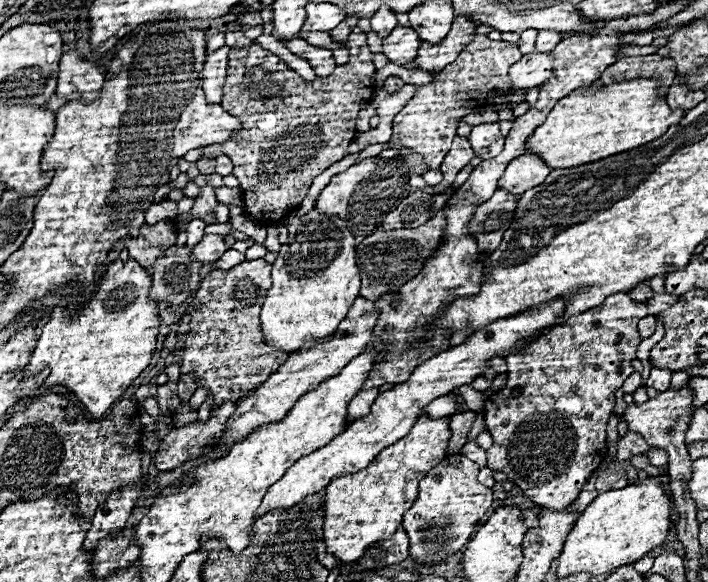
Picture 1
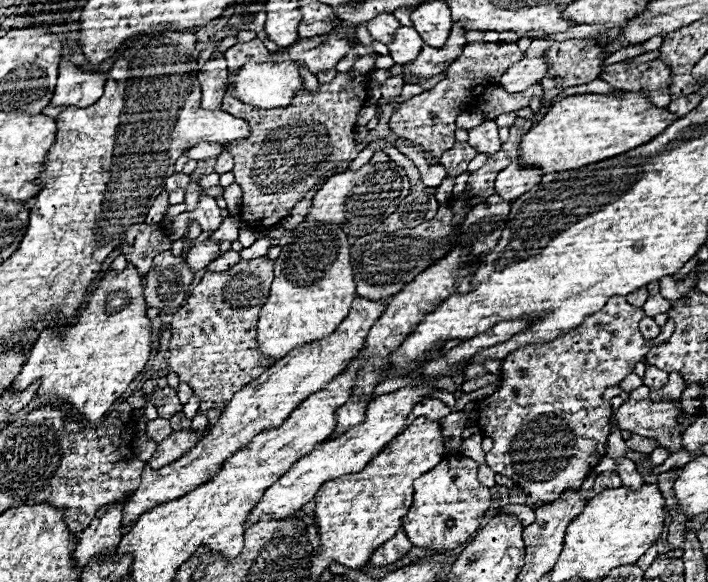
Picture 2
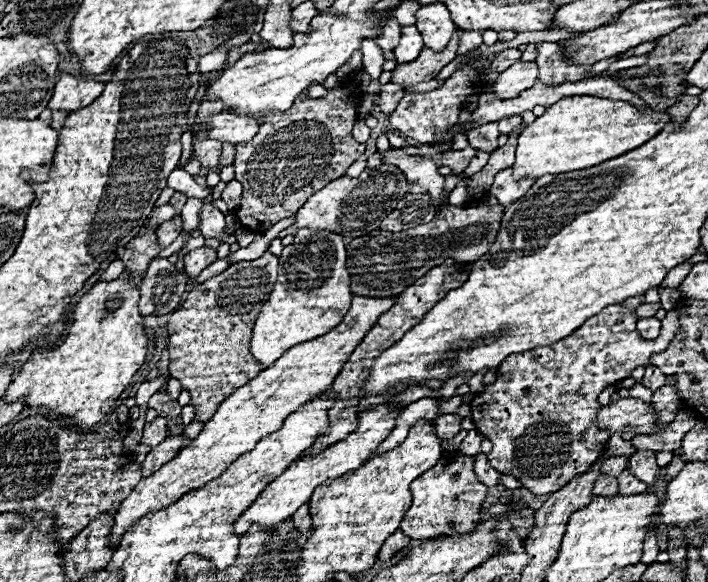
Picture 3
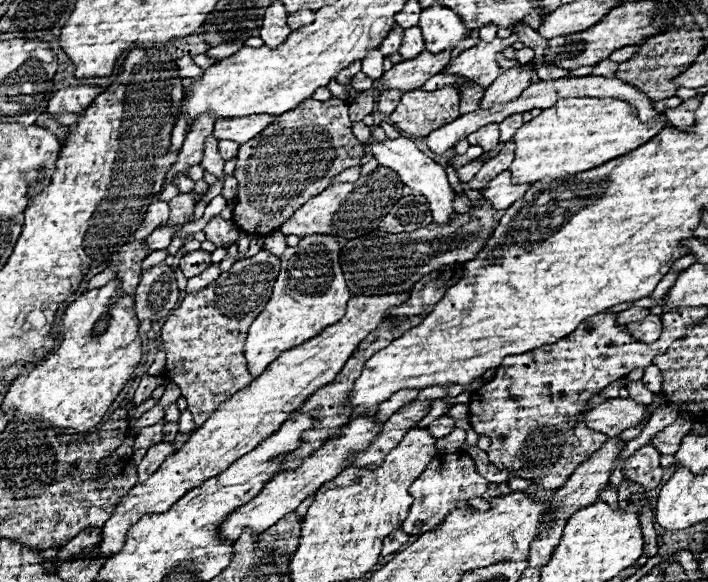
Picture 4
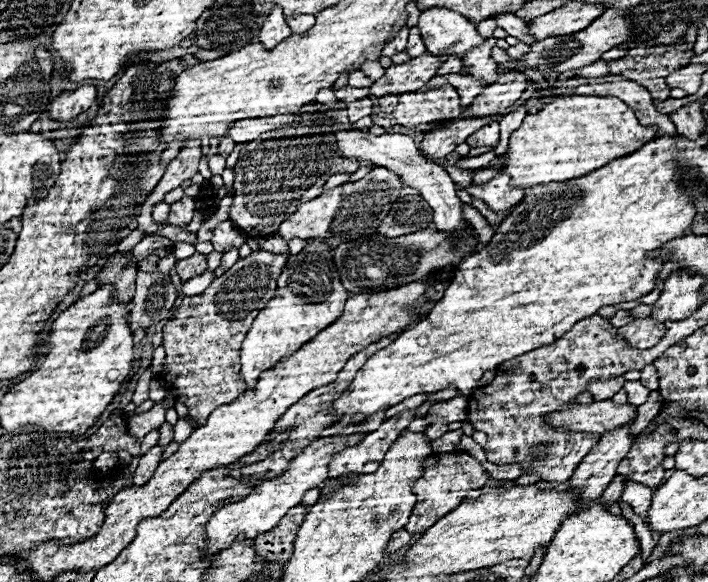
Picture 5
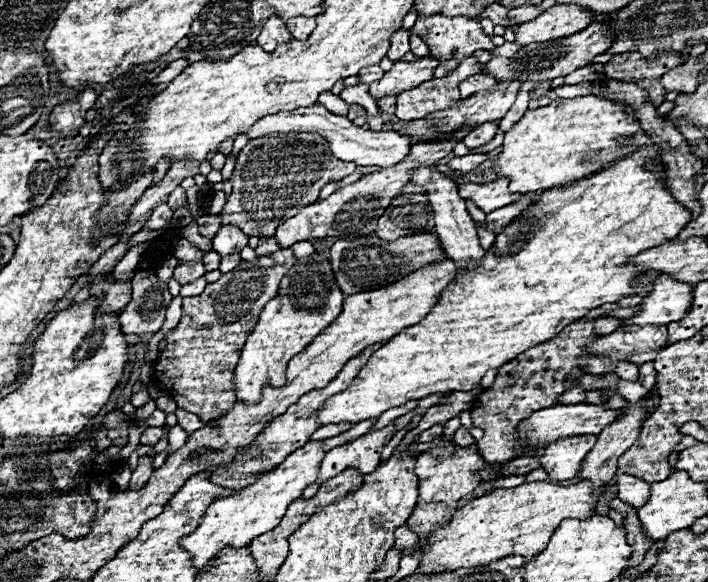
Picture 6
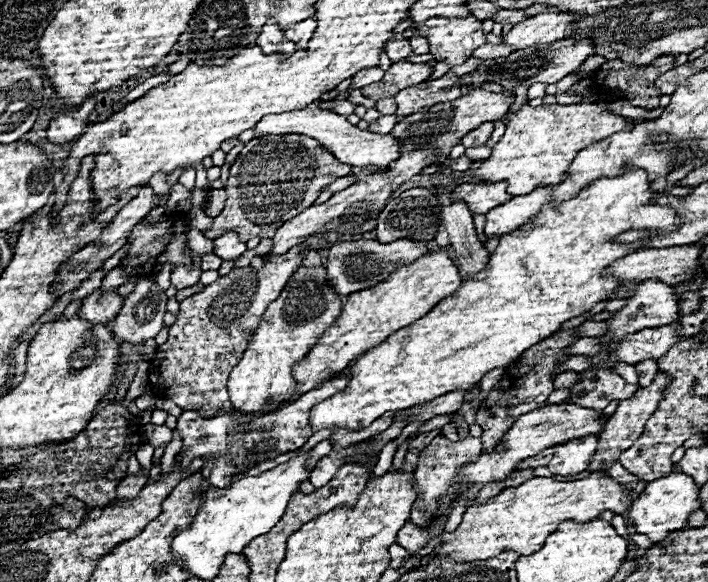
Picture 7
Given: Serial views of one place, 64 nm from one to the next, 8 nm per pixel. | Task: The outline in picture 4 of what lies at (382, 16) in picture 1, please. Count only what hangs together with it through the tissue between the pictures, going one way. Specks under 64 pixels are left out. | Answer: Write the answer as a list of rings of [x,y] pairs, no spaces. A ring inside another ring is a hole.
[[[394,24],[394,28],[390,30],[390,36],[386,36],[386,40],[382,40],[382,44],[380,44],[380,50],[384,56],[398,52],[398,48],[402,46],[402,32],[404,32],[404,28]]]

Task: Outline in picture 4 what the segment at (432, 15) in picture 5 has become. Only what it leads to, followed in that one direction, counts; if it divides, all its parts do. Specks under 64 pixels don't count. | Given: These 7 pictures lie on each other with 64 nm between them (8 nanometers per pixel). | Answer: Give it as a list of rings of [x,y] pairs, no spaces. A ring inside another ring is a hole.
[[[442,4],[422,8],[418,26],[422,28],[426,50],[434,54],[444,52],[450,46],[456,46],[470,34],[470,30],[462,24],[462,20]]]

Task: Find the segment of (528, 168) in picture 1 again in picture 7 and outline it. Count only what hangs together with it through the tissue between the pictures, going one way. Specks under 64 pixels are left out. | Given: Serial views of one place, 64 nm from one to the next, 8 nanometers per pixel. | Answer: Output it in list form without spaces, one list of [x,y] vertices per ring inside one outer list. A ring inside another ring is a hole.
[[[506,182],[498,184],[460,184],[454,188],[454,196],[458,200],[464,200],[472,214],[486,214],[490,208],[496,208],[498,204],[506,204],[506,200],[512,198],[512,194],[506,192]]]

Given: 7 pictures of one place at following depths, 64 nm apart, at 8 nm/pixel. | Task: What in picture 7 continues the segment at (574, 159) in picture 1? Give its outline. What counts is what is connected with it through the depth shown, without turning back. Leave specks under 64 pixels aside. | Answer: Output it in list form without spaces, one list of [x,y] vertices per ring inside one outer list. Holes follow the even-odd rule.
[[[594,96],[582,98],[578,104],[542,104],[542,106],[522,106],[508,122],[506,134],[492,148],[492,156],[484,160],[474,176],[484,182],[508,182],[510,194],[528,194],[534,186],[554,186],[566,178],[566,172],[574,156],[596,142],[606,140],[616,132],[634,128],[626,122],[624,116],[614,114],[606,102],[596,100]]]

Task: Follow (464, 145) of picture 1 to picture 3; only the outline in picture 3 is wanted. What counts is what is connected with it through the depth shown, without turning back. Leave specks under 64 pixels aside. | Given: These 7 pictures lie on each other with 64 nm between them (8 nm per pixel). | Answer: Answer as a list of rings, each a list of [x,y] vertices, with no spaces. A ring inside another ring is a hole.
[[[464,148],[464,150],[446,150],[442,152],[442,158],[440,158],[440,164],[442,166],[448,166],[454,174],[462,174],[468,166],[468,162],[476,156],[476,148]]]

